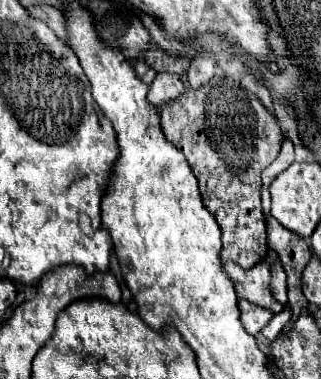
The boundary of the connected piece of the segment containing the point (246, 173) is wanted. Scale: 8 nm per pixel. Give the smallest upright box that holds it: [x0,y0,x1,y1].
[159,72,283,268]

